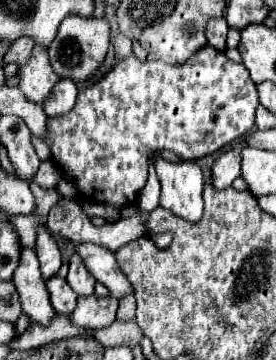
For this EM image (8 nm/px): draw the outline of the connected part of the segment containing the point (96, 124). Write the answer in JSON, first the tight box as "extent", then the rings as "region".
{"extent":[42,47,258,209],"region":[[[204,47],[198,53],[194,53],[186,63],[182,65],[166,65],[166,63],[146,63],[140,61],[134,55],[128,55],[124,59],[116,59],[112,69],[102,75],[96,83],[80,89],[76,105],[70,113],[64,115],[56,115],[56,117],[48,117],[48,127],[46,127],[46,135],[42,137],[44,143],[50,147],[50,159],[58,165],[60,173],[72,181],[72,185],[76,187],[78,195],[82,195],[84,199],[92,201],[92,203],[104,203],[104,205],[112,205],[116,209],[122,209],[126,205],[132,205],[138,201],[142,187],[146,185],[146,177],[148,177],[148,157],[154,151],[172,151],[176,153],[176,157],[180,161],[198,161],[218,149],[222,149],[224,145],[230,145],[234,139],[242,137],[244,133],[248,133],[254,127],[254,119],[256,119],[256,107],[258,107],[258,93],[256,93],[256,85],[254,83],[244,83],[244,66],[242,63],[232,63],[230,59],[224,57],[222,51],[216,51],[214,47]]]}

